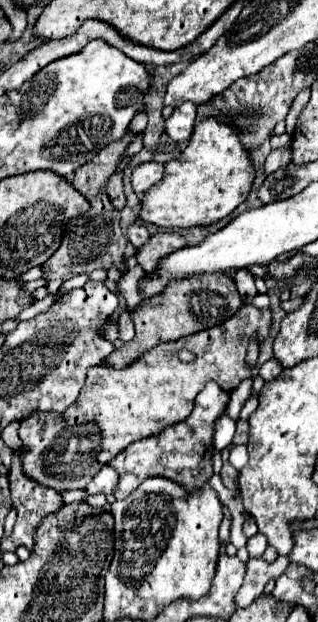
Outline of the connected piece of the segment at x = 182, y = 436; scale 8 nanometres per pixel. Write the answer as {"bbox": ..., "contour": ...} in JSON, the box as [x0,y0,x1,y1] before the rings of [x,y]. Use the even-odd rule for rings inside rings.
{"bbox":[110,382,230,500],"contour":[[[208,382],[204,386],[204,390],[196,396],[196,406],[186,420],[164,428],[158,436],[144,438],[144,440],[134,442],[128,448],[124,448],[120,452],[120,456],[116,456],[110,462],[110,466],[120,474],[120,484],[118,484],[118,490],[114,492],[116,500],[126,498],[146,478],[152,478],[152,476],[160,476],[160,478],[178,482],[188,492],[200,490],[212,476],[214,424],[226,412],[228,400],[230,400],[230,396],[216,382]]]}

